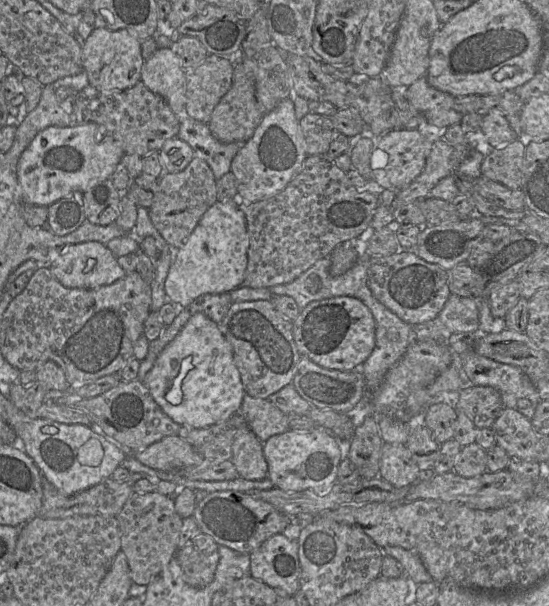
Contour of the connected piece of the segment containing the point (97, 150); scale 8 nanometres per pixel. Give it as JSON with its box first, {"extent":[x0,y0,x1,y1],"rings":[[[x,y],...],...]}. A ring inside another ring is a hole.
{"extent":[17,123,124,206],"rings":[[[95,123],[49,126],[36,135],[18,161],[17,176],[22,189],[22,203],[49,206],[71,196],[74,191],[84,192],[98,181],[111,179],[124,154],[111,133]]]}

